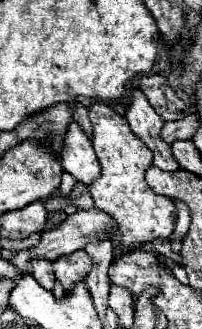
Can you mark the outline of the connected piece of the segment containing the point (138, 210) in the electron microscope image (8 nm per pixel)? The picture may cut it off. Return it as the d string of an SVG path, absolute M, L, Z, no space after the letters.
M91 104L89 118L93 122L93 148L101 162L101 176L89 184L89 192L95 200L95 208L111 214L119 226L113 234L115 256L119 256L121 248L135 250L143 242L169 238L177 222L177 208L171 198L155 194L145 182L143 174L153 162L151 150L147 150L147 146L131 134L131 126L127 126L125 116L117 114L107 104Z

